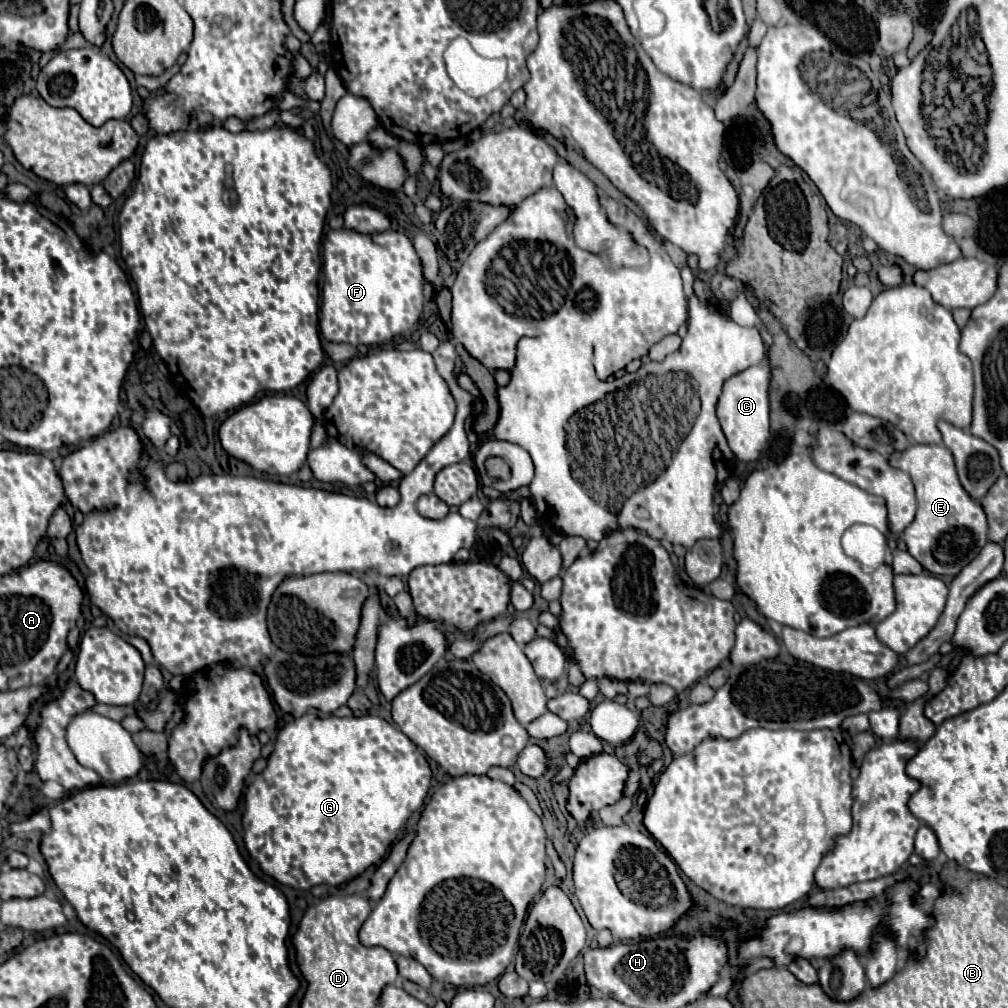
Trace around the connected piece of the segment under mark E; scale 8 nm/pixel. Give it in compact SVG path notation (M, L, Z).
M913 444L905 452L895 452L889 458L891 466L907 472L915 484L917 492L917 516L913 524L903 532L903 540L907 544L909 554L931 574L935 576L957 576L987 544L987 514L977 500L967 496L967 490L961 486L955 470L953 454L943 444Z

